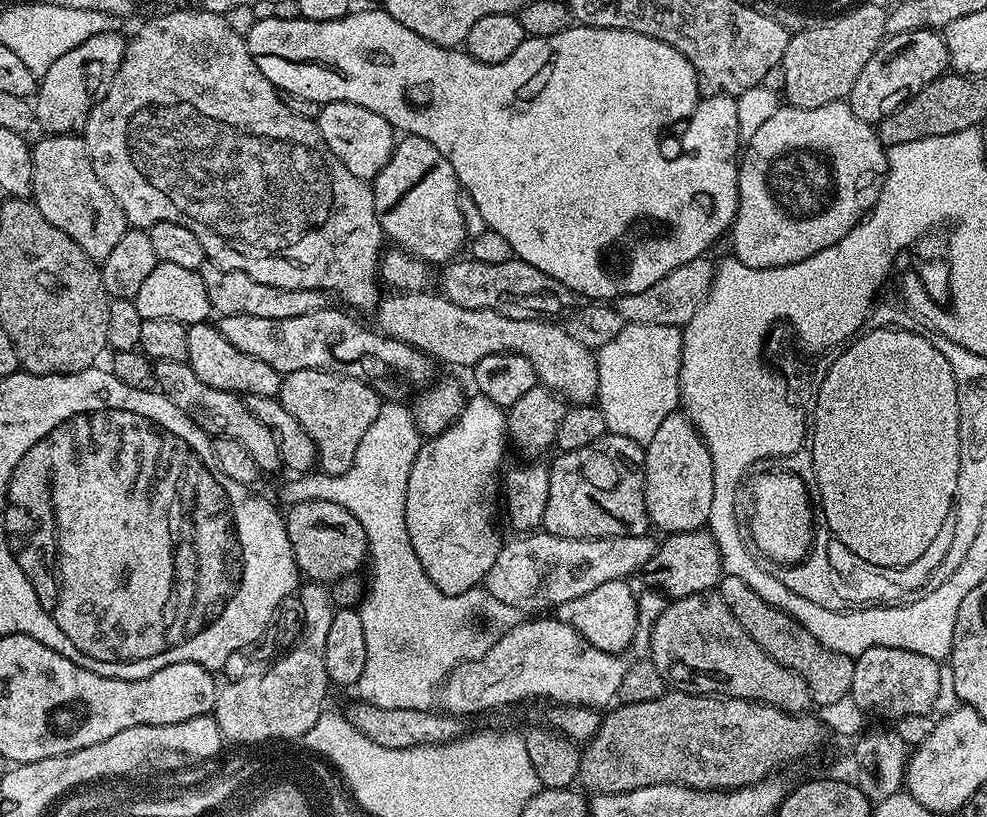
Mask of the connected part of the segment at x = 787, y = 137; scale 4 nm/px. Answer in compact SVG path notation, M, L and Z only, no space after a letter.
M847 102L794 108L781 106L742 148L738 160L738 206L730 237L735 259L751 268L790 266L834 246L871 212L888 173L888 154L877 129L854 114Z

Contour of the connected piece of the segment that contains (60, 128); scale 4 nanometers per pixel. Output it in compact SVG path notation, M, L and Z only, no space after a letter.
M119 31L103 32L94 34L94 38L86 38L82 46L74 46L74 50L69 50L58 58L46 70L43 76L39 77L38 87L34 93L34 107L36 110L36 124L44 127L45 133L54 136L66 136L76 134L83 129L84 124L88 121L88 115L92 113L92 107L104 97L106 90L110 90L110 82L114 82L114 74L118 74L118 66L124 57L125 37L120 37Z

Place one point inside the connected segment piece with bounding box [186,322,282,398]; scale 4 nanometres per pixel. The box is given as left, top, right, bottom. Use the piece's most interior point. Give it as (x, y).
(219, 363)

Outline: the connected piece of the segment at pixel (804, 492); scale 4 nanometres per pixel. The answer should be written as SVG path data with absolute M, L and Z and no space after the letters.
M766 476L752 486L754 511L748 516L750 522L749 537L754 540L755 549L759 550L777 565L793 565L801 562L813 548L814 540L814 502L804 484L805 479L788 476Z

